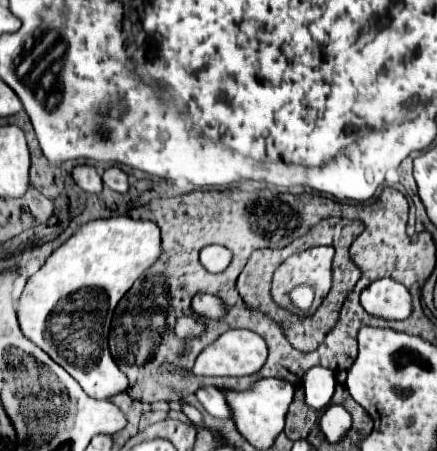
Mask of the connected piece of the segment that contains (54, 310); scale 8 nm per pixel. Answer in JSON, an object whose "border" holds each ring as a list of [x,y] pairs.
{"border":[[[111,216],[85,222],[47,258],[41,270],[27,280],[17,310],[21,332],[43,352],[47,352],[55,362],[59,362],[67,372],[71,372],[71,376],[91,398],[111,398],[129,392],[129,380],[115,364],[107,344],[111,316],[123,294],[155,260],[159,260],[159,256],[161,232],[153,222],[133,220],[129,216]]]}

